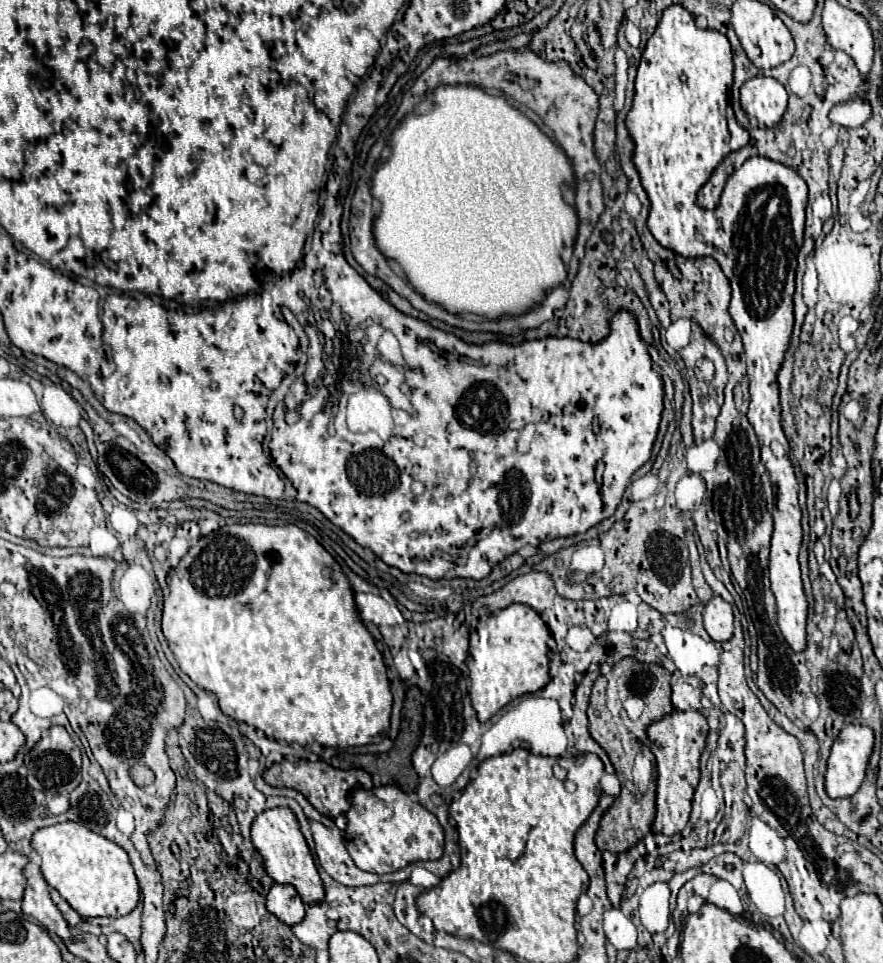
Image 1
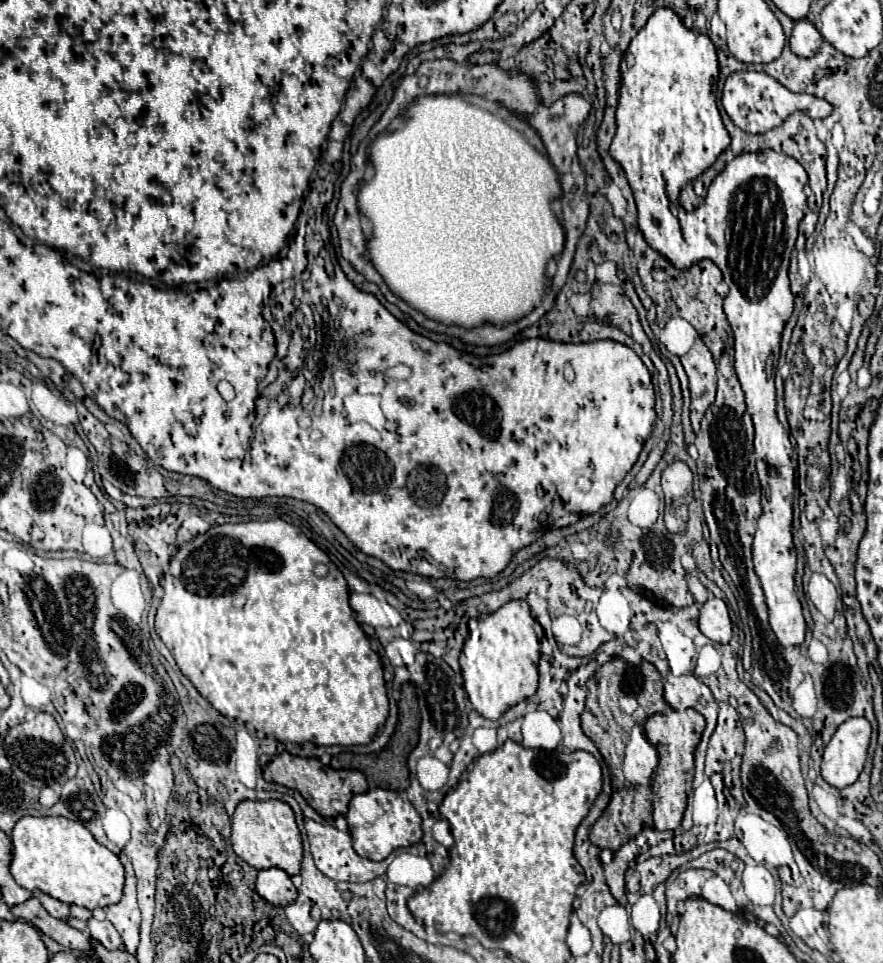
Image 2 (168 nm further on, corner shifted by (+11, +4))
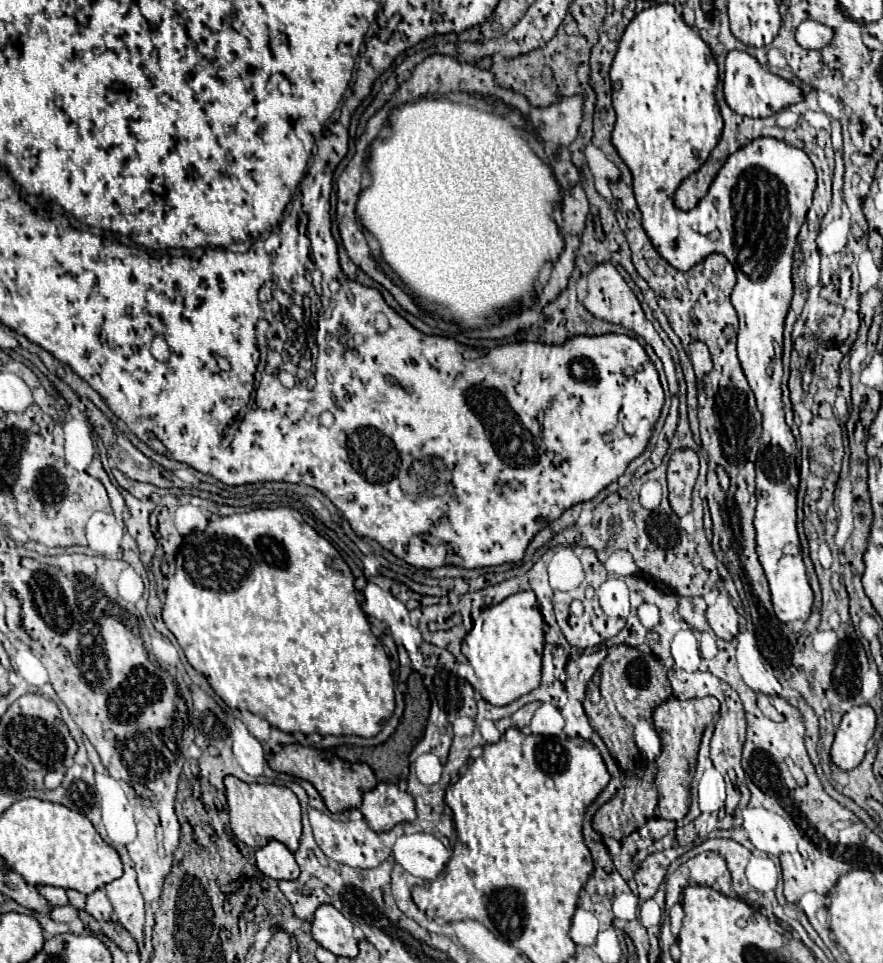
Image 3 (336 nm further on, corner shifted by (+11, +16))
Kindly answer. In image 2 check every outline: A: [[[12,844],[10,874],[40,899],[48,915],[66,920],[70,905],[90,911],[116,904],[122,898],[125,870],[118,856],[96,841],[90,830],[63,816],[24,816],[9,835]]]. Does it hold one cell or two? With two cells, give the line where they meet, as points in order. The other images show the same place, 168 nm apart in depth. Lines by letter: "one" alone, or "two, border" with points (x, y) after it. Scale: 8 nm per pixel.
A: two, border (33, 893), (36, 890), (43, 891), (69, 905)

